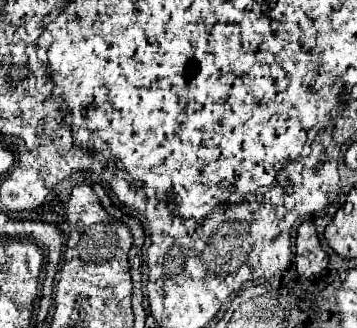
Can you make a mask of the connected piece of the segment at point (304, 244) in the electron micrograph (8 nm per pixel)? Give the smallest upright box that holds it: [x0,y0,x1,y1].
[294,222,328,278]

